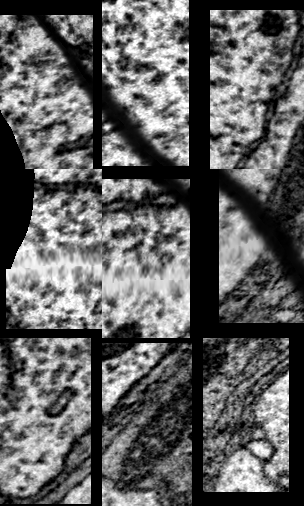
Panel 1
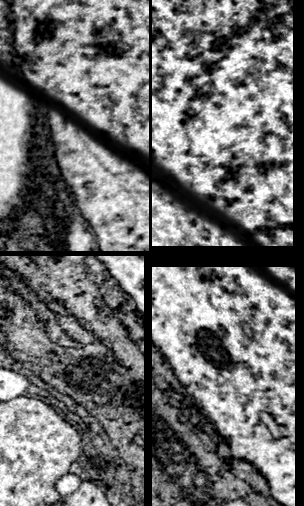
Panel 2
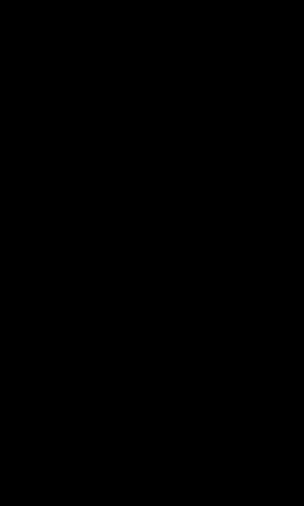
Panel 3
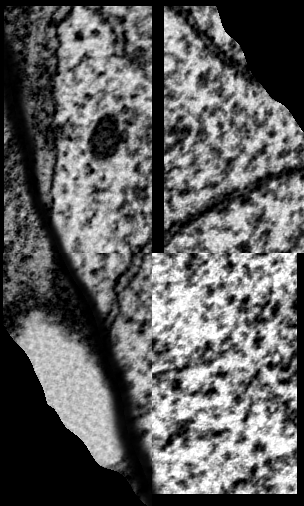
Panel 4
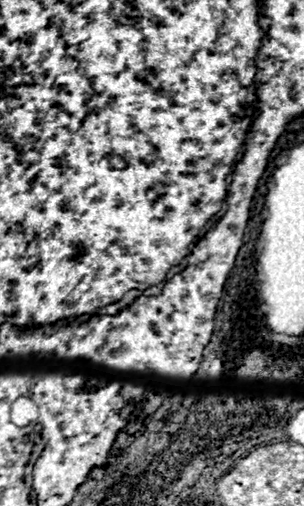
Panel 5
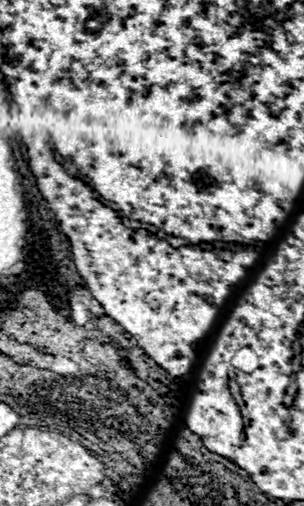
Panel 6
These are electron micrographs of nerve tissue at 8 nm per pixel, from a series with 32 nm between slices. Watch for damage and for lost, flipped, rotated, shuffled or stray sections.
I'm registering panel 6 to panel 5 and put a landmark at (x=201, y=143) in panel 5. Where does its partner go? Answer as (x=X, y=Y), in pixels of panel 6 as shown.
(x=52, y=83)

